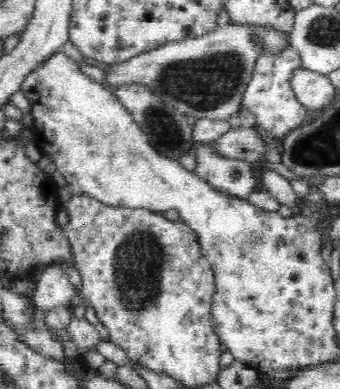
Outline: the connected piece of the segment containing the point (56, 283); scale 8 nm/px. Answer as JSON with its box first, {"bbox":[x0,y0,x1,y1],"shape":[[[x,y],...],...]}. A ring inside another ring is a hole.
{"bbox":[33,268,75,312],"shape":[[[51,268],[35,281],[33,302],[35,309],[43,312],[65,305],[69,308],[70,300],[75,295],[75,287],[71,285],[67,273]]]}

